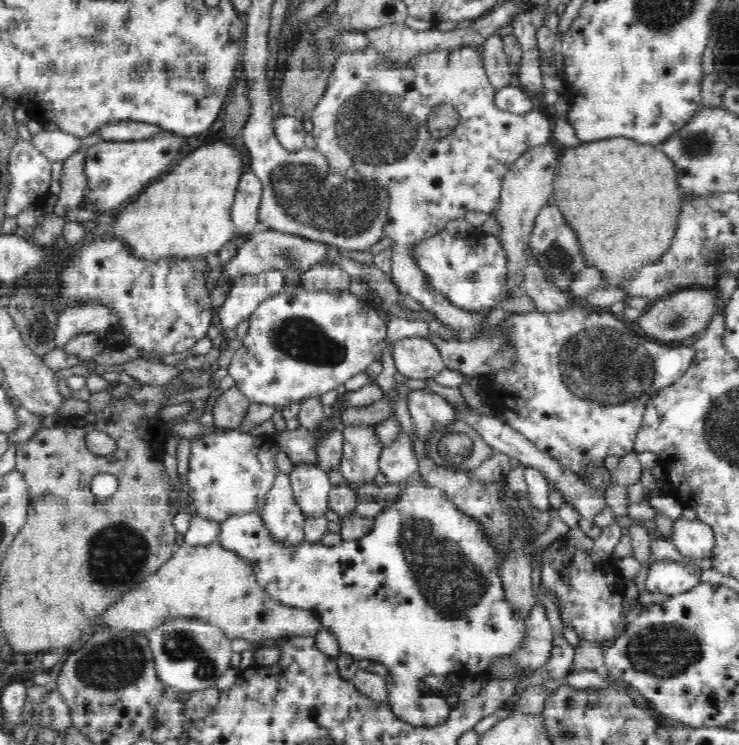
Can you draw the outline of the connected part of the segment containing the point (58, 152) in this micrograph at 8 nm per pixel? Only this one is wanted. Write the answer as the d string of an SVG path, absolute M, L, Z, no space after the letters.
M38 127L33 130L31 142L52 162L66 160L84 147L82 139L62 132L62 130L43 130Z

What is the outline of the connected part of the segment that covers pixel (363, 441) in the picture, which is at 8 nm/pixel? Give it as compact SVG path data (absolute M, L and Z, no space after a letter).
M371 425L345 426L343 455L339 466L344 484L352 489L372 481L379 471L379 458L384 450Z

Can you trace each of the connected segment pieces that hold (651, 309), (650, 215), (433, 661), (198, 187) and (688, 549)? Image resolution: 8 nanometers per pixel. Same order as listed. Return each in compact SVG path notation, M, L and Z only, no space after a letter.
M688 288L678 291L650 303L636 322L650 341L664 345L692 343L696 340L696 334L706 330L712 319L715 305L714 295L713 289Z
M626 138L606 139L594 143L580 142L577 147L569 148L559 157L559 166L553 182L552 204L562 210L561 213L568 224L590 224L572 226L580 240L584 262L587 266L601 270L606 282L619 287L624 281L630 280L636 269L660 260L670 248L685 198L677 178L673 160L651 144L640 144Z
M416 474L410 477L415 477L415 480L408 480L410 486L404 492L400 492L398 498L389 507L374 517L372 531L359 540L343 541L332 547L308 542L296 546L280 545L278 541L274 541L274 538L270 537L270 531L266 529L261 515L257 512L249 512L231 516L220 523L221 532L218 544L234 552L238 559L247 561L248 567L252 569L252 572L255 572L255 581L258 586L262 587L269 598L280 607L302 608L308 612L313 612L320 619L323 630L330 631L338 639L340 650L346 653L346 660L350 660L350 664L354 660L361 669L362 664L366 664L366 660L371 660L386 666L388 669L388 676L385 678L388 685L387 703L394 715L414 726L429 727L444 722L448 718L451 708L444 695L424 684L424 678L426 676L450 676L450 674L454 674L454 676L465 679L485 675L492 663L518 652L522 638L526 636L526 622L518 617L518 613L513 610L511 603L507 600L502 577L495 569L494 549L488 544L487 537L482 533L482 527L479 526L478 522L466 518L466 515L459 514L454 505L446 499L442 490L428 485L424 479L420 480L420 476Z
M213 140L198 146L184 156L164 179L146 188L146 192L142 192L138 200L121 211L112 226L112 232L128 245L134 256L148 261L157 261L164 257L185 259L219 252L236 233L235 224L231 219L231 206L243 173L242 154L236 149L236 145L226 140Z
M680 516L672 525L671 540L682 557L702 560L714 551L715 536L706 523Z

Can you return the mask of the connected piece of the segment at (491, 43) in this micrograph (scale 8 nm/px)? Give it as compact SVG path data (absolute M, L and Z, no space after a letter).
M496 33L488 35L481 45L484 69L496 89L510 85L512 76L518 74L504 53L503 42Z

